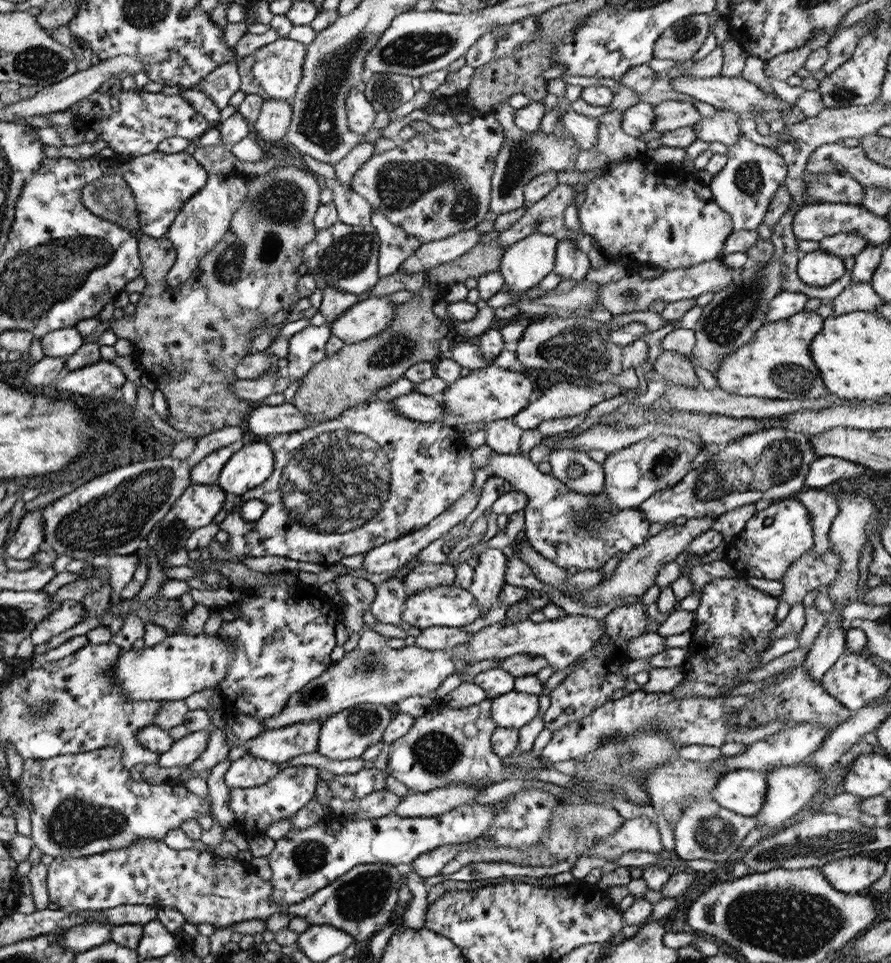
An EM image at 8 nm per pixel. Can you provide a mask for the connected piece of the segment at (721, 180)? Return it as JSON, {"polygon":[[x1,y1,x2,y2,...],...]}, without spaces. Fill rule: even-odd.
{"polygon":[[740,131,739,142,727,148,726,156,727,162,724,167,713,175,708,183,710,193,719,208,729,215,733,231,755,230,756,226,764,220,772,194,784,182,786,164,773,147,767,148,754,144]]}

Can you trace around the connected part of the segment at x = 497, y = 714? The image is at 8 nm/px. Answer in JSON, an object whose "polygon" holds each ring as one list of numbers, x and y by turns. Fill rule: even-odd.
{"polygon":[[511,689,493,698,490,715,499,728,521,728,538,713,537,695,517,692]]}

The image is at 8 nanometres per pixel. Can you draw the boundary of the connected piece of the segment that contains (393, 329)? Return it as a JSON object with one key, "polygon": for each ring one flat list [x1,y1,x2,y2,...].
{"polygon":[[496,239,488,240,473,246,455,260,425,271,423,273,425,276,423,286,412,292,413,296,410,300,394,308,392,321,389,321,389,324,381,332,375,333,375,336,367,337,364,341,343,344,334,353,326,354,319,362,312,364,311,368,308,368,308,371,302,376,301,385,299,385,290,403,298,411,301,411,315,427,317,422,328,422,332,418,338,417,344,410,368,400,376,391,384,390,388,384,403,381,403,373,412,365,418,362,434,363,439,358,437,350,439,341,445,337,451,326,445,320,433,315,431,307,449,285,463,283,467,278,477,279,478,276,489,271,497,271,504,249,501,245,498,246]]}

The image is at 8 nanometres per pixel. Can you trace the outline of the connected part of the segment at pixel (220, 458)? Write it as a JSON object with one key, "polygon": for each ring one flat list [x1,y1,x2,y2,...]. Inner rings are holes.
{"polygon":[[241,441,214,450,189,469,192,484,215,485,225,461,242,447]]}

